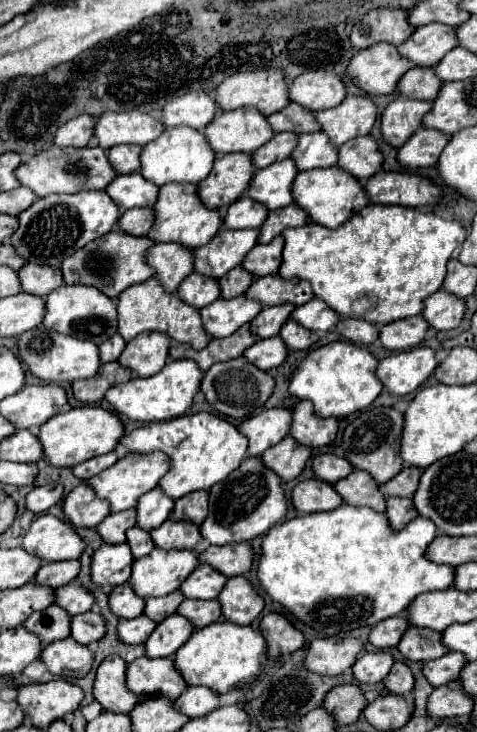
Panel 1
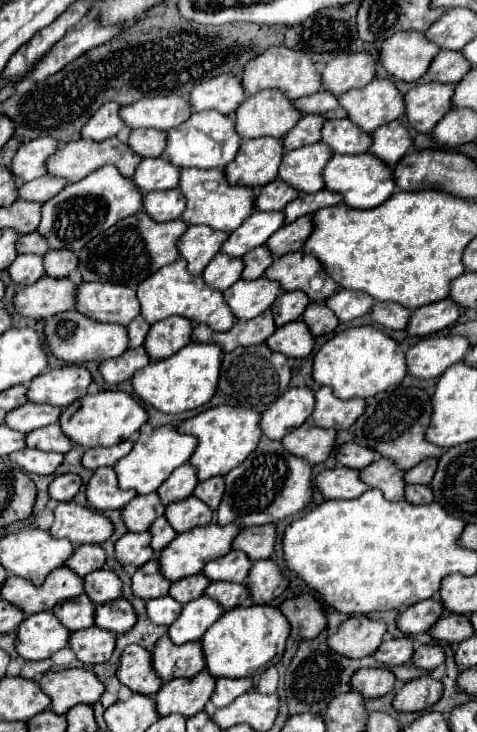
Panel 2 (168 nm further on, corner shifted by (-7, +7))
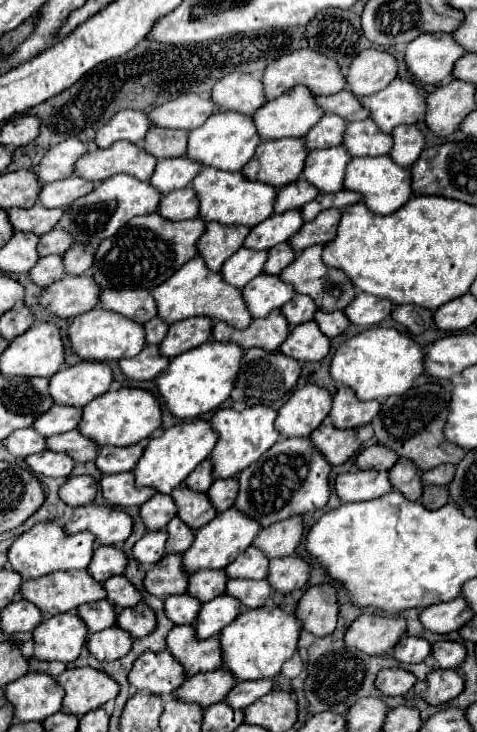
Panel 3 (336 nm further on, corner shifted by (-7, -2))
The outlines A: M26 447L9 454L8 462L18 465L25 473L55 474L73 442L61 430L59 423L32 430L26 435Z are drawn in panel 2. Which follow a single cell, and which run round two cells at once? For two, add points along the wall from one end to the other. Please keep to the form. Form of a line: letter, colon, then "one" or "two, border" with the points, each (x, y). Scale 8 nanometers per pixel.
A: two, border (26, 447), (36, 447), (46, 451), (57, 451), (65, 454)

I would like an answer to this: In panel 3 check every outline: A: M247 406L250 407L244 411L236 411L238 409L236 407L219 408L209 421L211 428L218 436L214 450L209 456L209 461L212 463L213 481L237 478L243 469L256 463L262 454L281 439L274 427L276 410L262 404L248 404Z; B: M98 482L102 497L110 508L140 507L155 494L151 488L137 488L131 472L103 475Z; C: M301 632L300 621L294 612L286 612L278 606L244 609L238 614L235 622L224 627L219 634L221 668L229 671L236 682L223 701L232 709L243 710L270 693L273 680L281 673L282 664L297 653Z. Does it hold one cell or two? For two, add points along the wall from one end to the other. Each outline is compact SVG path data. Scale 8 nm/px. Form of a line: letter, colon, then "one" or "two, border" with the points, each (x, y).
A: one
B: one
C: two, border (273, 679), (259, 678), (252, 681), (238, 681), (236, 683)

